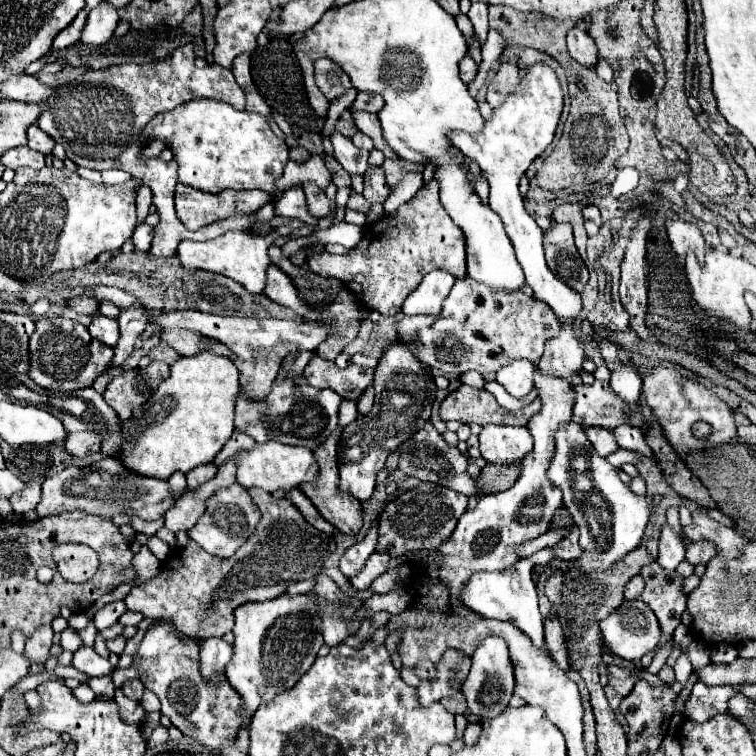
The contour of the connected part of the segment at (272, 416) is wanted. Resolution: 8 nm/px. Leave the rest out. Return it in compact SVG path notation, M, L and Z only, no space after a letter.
M285 376L275 378L271 384L271 392L263 402L255 402L253 406L243 406L243 394L245 390L239 390L237 402L235 402L235 428L239 432L249 434L257 442L277 440L291 446L303 446L309 450L315 450L325 438L339 426L337 424L337 410L341 396L331 390L317 390L311 384L307 384L305 376Z

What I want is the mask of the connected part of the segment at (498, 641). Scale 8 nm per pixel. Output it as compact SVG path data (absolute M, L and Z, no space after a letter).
M487 636L473 652L473 664L461 688L461 692L467 698L469 712L479 716L479 720L501 714L513 696L513 688L515 688L515 674L513 674L513 664L509 658L509 646L505 644L501 636Z

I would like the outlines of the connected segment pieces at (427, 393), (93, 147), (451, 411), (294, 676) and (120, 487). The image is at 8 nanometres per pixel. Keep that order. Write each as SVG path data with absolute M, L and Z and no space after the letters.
M395 344L385 350L375 368L375 404L367 416L359 416L355 422L343 428L339 440L339 490L349 492L359 502L371 498L377 472L383 468L387 456L407 442L419 428L429 422L431 404L435 398L435 382L429 376L431 370L421 366L405 344Z
M185 44L175 50L167 60L161 60L157 64L111 66L107 68L107 78L81 78L77 82L59 86L57 92L45 102L43 112L37 120L37 126L47 132L55 142L59 142L65 148L67 158L71 158L77 166L85 166L91 170L119 168L129 172L131 176L141 178L141 182L151 188L153 204L157 206L157 214L161 216L161 222L155 226L155 238L149 250L155 258L175 254L179 242L183 240L211 240L229 230L247 230L257 220L269 222L275 216L273 202L269 202L253 216L235 214L225 220L203 226L201 232L191 232L179 222L173 208L177 162L163 162L159 156L139 156L145 148L143 128L159 112L173 110L177 104L183 104L191 98L217 98L237 110L245 110L245 92L235 82L231 70L221 66L197 68L193 44Z
M461 384L455 392L451 392L441 402L441 418L459 420L463 424L511 424L511 426L525 426L533 414L541 408L539 400L533 400L525 408L511 412L497 404L495 396L487 390L477 390L471 386Z
M279 596L277 600L261 604L243 604L235 610L233 626L233 660L225 670L227 682L241 696L241 716L245 726L239 732L239 740L249 740L249 720L257 706L265 700L273 700L279 692L289 690L305 674L317 658L321 640L321 620L317 620L317 604L309 596Z
M103 456L95 464L77 468L69 466L61 472L53 474L43 482L43 496L37 504L35 512L39 518L49 514L61 514L61 512L85 512L85 514L97 514L103 518L111 518L115 514L137 514L143 520L157 520L163 516L167 508L171 508L175 498L169 496L169 484L163 480L145 480L141 476L133 476L133 472L125 472L121 464L117 464L117 458Z

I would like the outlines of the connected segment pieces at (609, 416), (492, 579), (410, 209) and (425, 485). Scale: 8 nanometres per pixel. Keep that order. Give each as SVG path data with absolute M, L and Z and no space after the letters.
M595 380L593 384L575 386L575 406L573 406L573 422L583 428L601 426L601 428L617 428L617 426L635 426L641 430L649 428L649 422L641 414L641 406L637 402L629 404L621 396L617 396L609 382Z
M544 548L536 552L531 558L525 558L515 562L513 566L505 570L495 570L495 572L477 572L473 574L463 590L461 590L461 602L471 608L475 614L483 618L497 618L497 620L507 620L521 632L525 632L533 646L545 654L549 654L547 644L545 644L545 628L543 628L543 616L539 612L537 604L537 590L531 578L533 566L546 565L555 558L551 548Z
M433 178L407 204L399 206L395 214L365 224L361 242L347 254L311 254L307 266L315 274L341 280L361 308L377 310L381 316L401 318L401 306L419 286L423 274L443 268L455 278L465 278L465 260L465 234L445 212L439 200L439 182Z
M421 482L415 490L403 492L395 500L391 500L379 514L379 542L375 552L383 552L397 558L417 550L439 548L445 540L451 538L459 522L459 516L465 510L467 510L465 496L431 482Z

